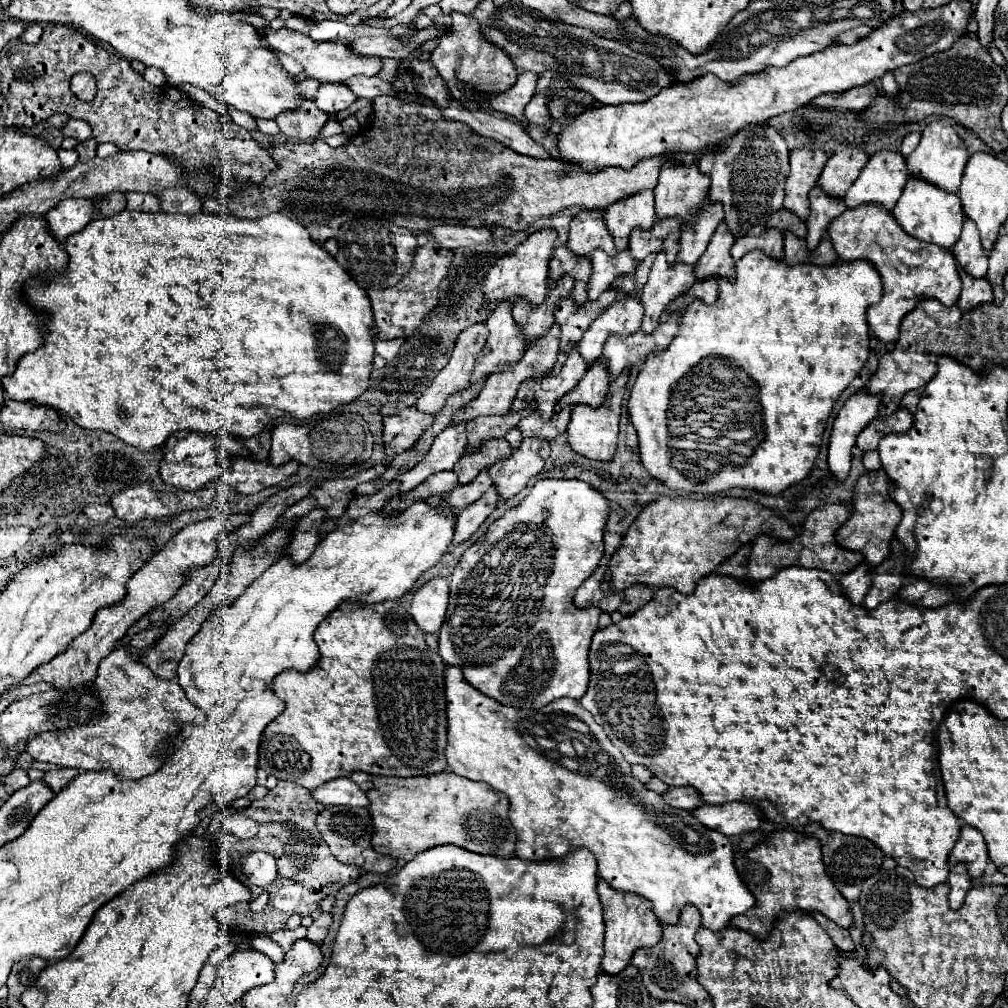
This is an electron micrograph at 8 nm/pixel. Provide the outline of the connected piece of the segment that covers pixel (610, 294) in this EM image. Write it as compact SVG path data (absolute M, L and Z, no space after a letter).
M607 289L605 293L599 295L597 301L587 301L587 303L583 303L583 305L575 305L573 297L563 297L563 305L555 311L555 321L561 325L561 351L559 351L561 359L559 359L559 363L561 363L563 357L571 351L571 347L583 337L583 333L589 329L591 321L595 321L595 317L599 317L599 313L601 313L607 305L615 303L615 299L617 299L617 289Z

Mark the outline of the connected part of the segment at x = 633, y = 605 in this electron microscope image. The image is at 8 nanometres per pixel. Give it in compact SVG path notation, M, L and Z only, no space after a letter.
M631 585L629 589L625 589L625 599L619 605L619 613L621 615L631 615L637 609L641 609L655 593L655 587L649 585Z

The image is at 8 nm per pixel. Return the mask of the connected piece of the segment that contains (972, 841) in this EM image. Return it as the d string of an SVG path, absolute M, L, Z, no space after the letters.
M963 825L959 839L955 843L955 847L949 853L948 863L967 863L971 877L979 877L985 871L987 865L987 847L985 847L985 839L979 833L979 829L971 827L971 825Z

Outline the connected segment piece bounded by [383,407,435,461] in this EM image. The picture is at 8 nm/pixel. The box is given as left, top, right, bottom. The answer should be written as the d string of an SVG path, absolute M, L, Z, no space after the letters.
M407 407L397 415L389 415L383 419L383 441L385 441L385 455L391 461L397 453L403 453L415 445L421 437L423 429L431 425L435 415L421 413L417 407Z

